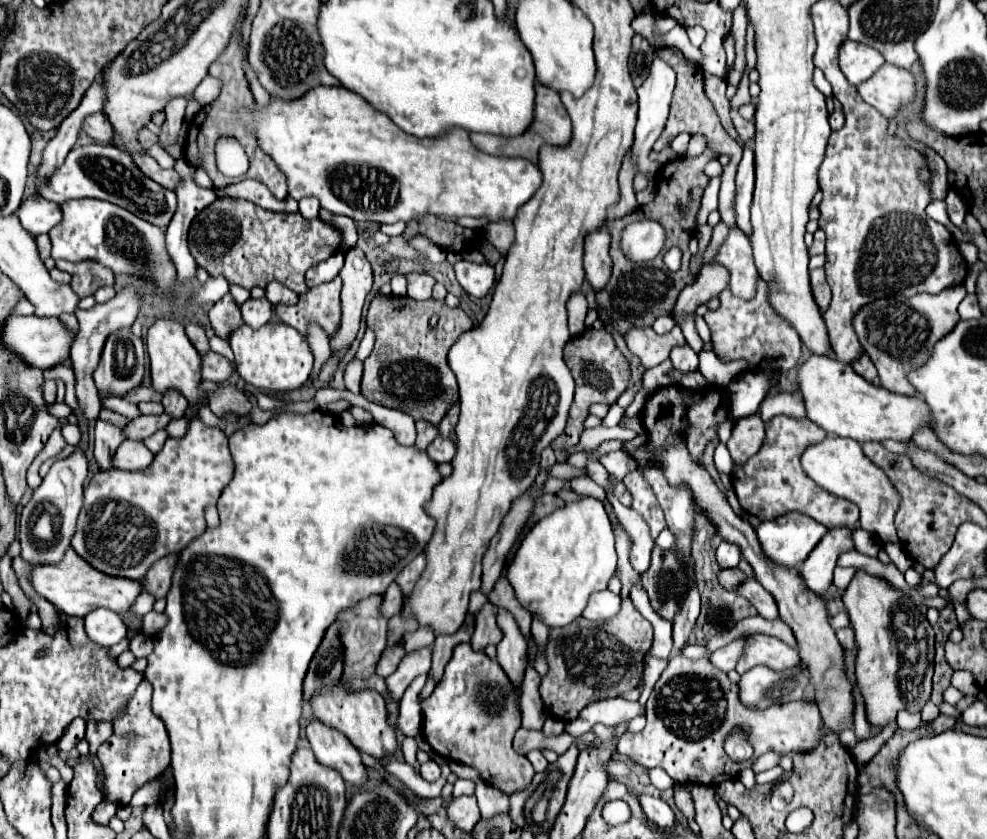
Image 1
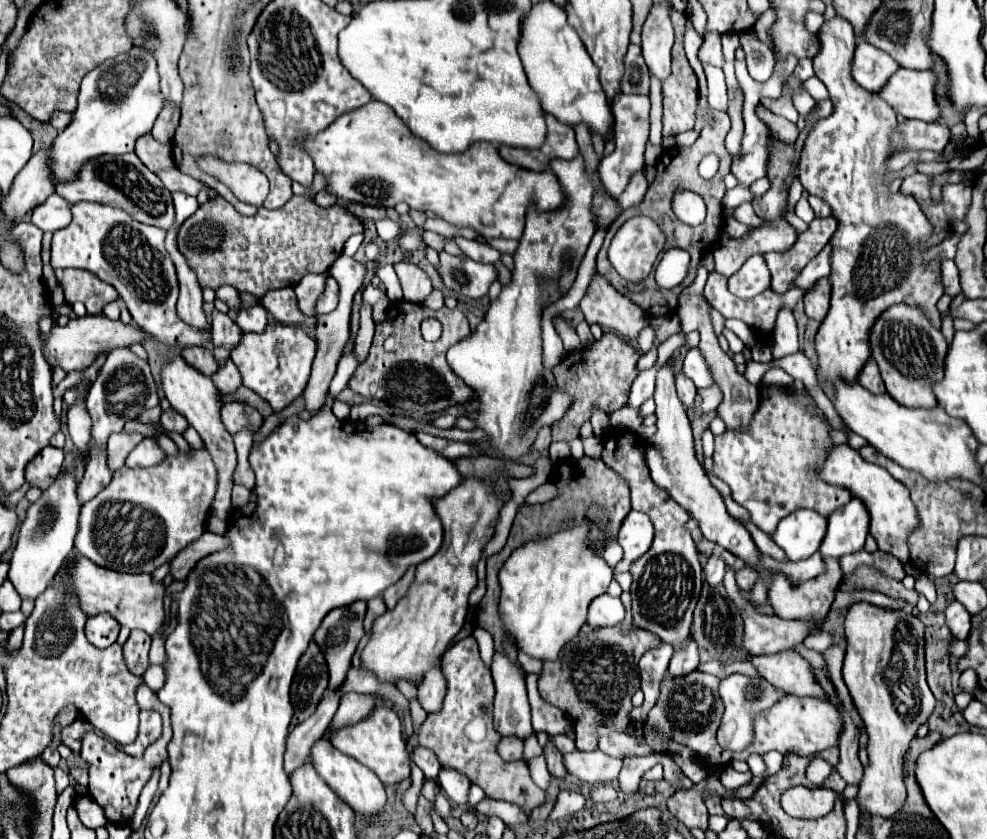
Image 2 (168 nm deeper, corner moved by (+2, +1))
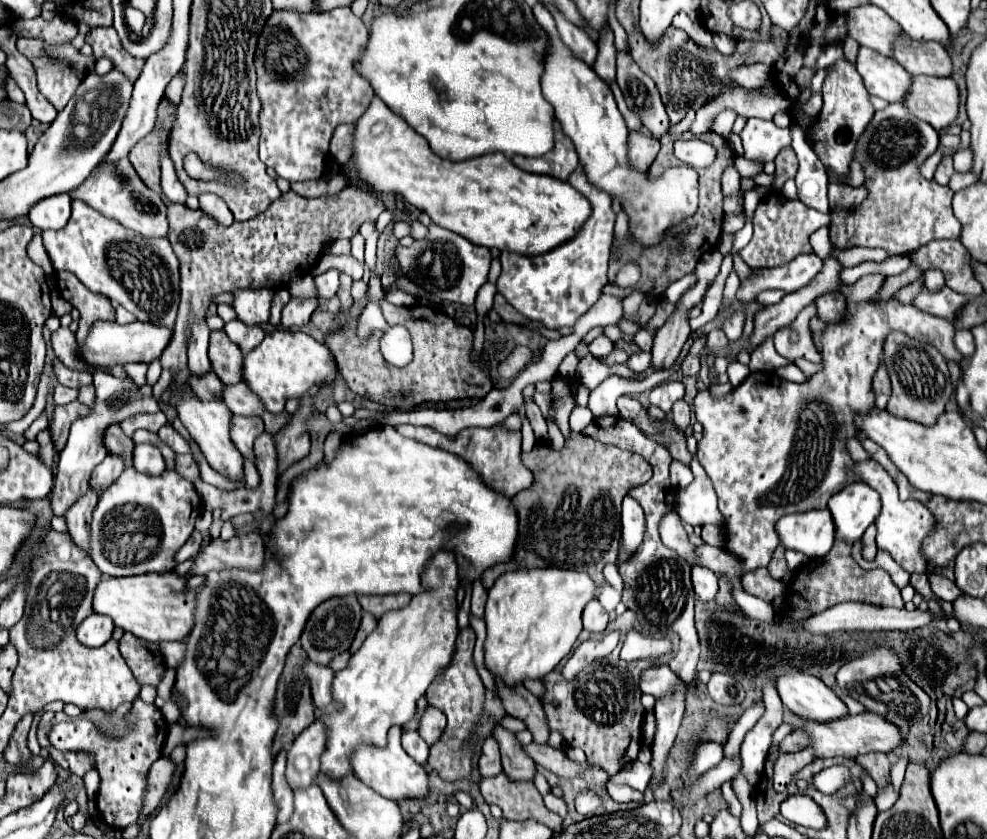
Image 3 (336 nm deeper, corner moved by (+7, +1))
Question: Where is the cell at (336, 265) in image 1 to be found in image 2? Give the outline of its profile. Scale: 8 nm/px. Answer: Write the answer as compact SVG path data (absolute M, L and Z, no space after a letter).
M310 273L306 277L302 277L302 281L294 287L296 295L298 295L298 307L304 315L314 315L314 307L316 307L316 299L320 297L320 293L326 287L326 273Z

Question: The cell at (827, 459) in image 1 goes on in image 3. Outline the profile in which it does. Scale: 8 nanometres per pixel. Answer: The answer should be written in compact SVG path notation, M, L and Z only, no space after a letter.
M873 459L855 463L855 465L857 467L853 467L853 471L857 473L857 479L865 481L867 485L871 485L881 495L883 509L881 509L881 515L875 521L875 525L877 525L877 547L889 551L891 557L907 573L925 573L927 571L927 559L921 551L921 543L923 543L925 535L929 535L929 531L933 531L933 527L935 527L933 513L927 507L923 507L923 503L919 503L919 501L913 501L913 499L911 501L901 501L893 477L881 465L877 465Z

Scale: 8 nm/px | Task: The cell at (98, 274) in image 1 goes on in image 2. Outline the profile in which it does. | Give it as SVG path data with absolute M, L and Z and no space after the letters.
M54 269L58 283L64 287L66 303L82 301L88 309L88 315L102 313L102 305L118 299L118 291L102 283L96 275L86 269Z

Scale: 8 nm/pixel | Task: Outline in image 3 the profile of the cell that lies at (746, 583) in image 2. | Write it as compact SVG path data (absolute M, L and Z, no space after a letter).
M755 569L755 571L749 571L743 577L743 589L749 595L755 595L755 597L771 603L775 597L781 597L783 595L785 583L773 579L767 569Z

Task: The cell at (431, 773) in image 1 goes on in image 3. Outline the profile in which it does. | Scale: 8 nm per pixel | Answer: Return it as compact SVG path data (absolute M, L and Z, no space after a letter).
M403 729L403 749L421 765L427 763L429 757L429 745L421 739L419 731L415 729Z

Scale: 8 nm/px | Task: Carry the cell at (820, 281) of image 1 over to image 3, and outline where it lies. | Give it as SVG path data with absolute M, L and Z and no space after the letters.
M841 293L823 295L815 303L817 303L817 317L825 323L837 323L845 317L847 299L845 299L845 295L841 297Z

